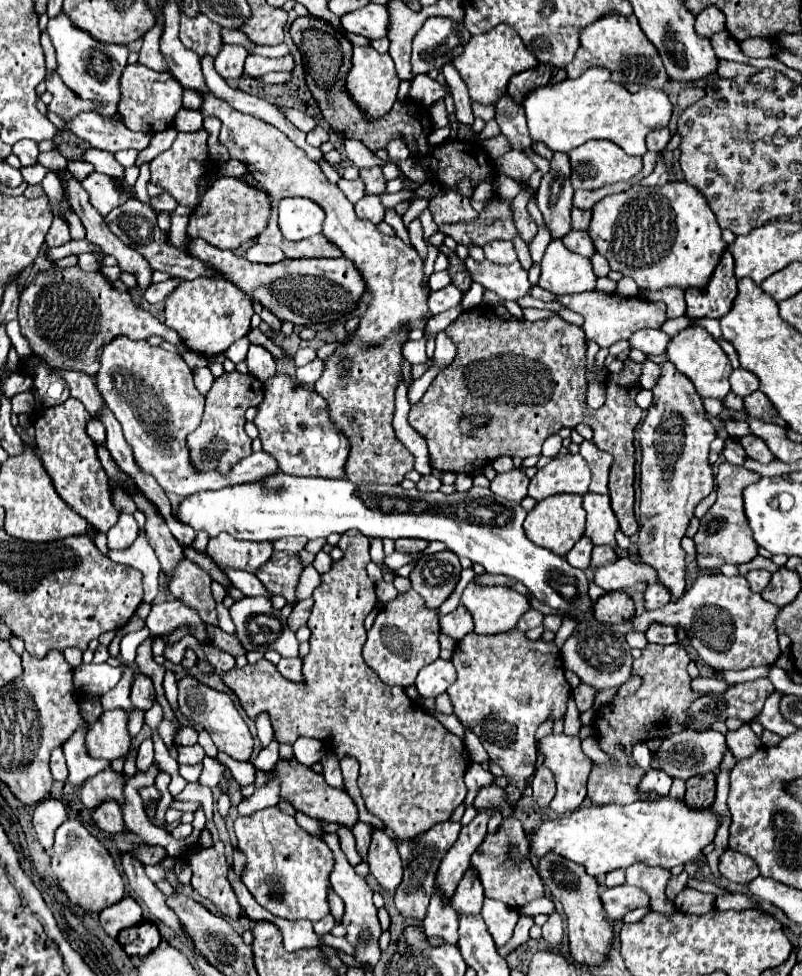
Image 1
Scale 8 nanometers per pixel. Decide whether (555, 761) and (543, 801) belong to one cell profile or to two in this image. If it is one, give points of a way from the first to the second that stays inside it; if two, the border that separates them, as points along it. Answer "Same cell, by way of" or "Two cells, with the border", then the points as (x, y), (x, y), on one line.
Two cells, with the border (543, 764), (546, 765), (546, 767), (548, 767), (550, 771), (552, 771), (557, 785), (556, 794), (554, 795), (554, 798), (552, 799), (549, 808)

